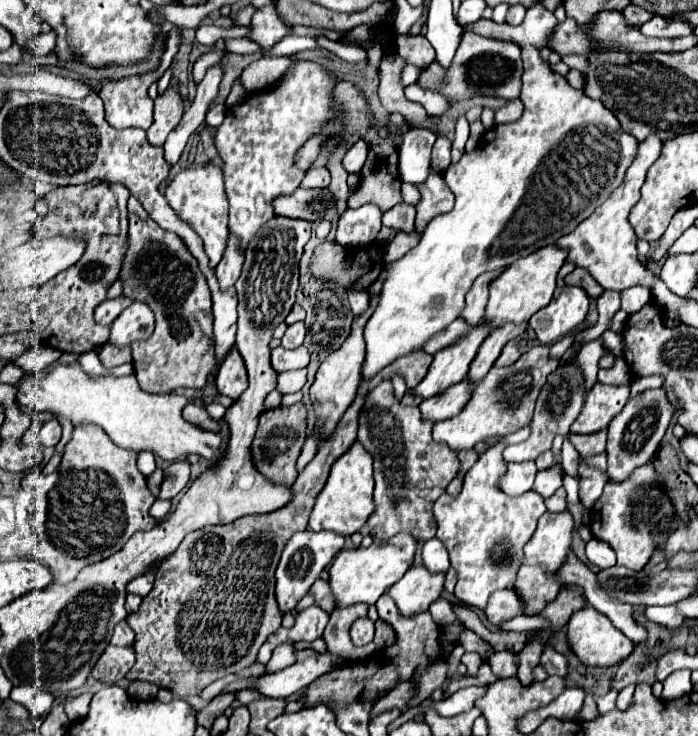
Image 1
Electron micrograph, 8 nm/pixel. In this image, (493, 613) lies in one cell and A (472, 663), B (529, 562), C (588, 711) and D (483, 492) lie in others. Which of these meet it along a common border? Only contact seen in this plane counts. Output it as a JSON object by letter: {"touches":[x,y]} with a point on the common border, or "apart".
{"A":"apart","B":{"touches":[519,598]},"C":"apart","D":{"touches":[493,593]}}

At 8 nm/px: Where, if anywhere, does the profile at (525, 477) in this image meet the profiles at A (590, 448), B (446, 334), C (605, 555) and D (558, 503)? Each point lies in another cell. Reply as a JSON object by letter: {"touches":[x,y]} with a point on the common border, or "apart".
{"A":"apart","B":"apart","C":"apart","D":"apart"}

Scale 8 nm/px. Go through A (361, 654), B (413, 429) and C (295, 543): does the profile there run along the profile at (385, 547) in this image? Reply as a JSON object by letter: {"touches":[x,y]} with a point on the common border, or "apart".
{"A":{"touches":[354,604]},"B":{"touches":[396,534]},"C":{"touches":[335,556]}}

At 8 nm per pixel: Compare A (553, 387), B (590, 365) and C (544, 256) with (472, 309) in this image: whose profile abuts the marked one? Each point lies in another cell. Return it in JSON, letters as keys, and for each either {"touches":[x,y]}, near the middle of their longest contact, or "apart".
{"A":"apart","B":"apart","C":{"touches":[488,294]}}

